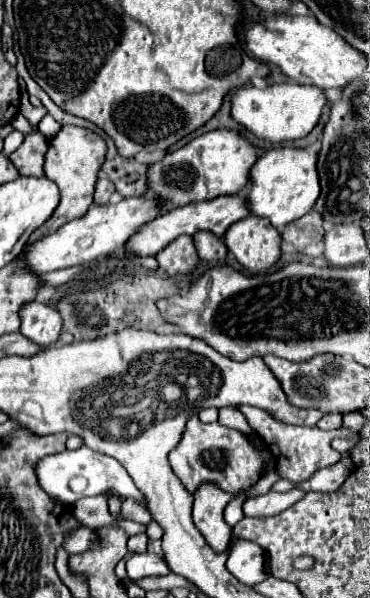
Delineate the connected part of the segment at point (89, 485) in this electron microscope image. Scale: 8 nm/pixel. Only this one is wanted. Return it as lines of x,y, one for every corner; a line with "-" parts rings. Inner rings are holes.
82,446
78,450
64,450
60,454
52,454
46,456
38,462
36,466
36,474
40,480
40,486
56,500
74,504
80,498
86,496
98,496
104,494
108,490
118,492
122,498
134,498
140,504
144,504
142,494
138,492
138,488
134,486
132,478
128,476
128,472
124,470
124,466
120,462
116,462
112,456
104,456
98,454
94,450
90,450
88,446

